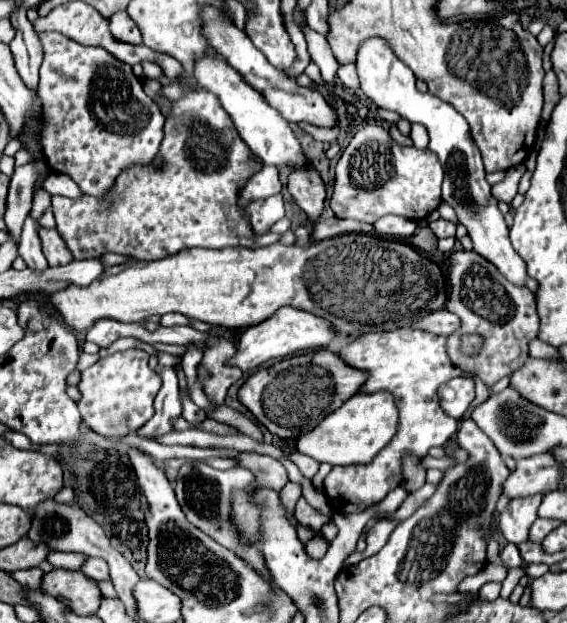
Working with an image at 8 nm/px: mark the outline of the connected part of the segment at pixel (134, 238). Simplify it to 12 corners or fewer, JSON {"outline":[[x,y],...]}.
{"outline":[[182,87],[112,191],[52,195],[74,259],[252,247],[260,171],[216,95]]}

